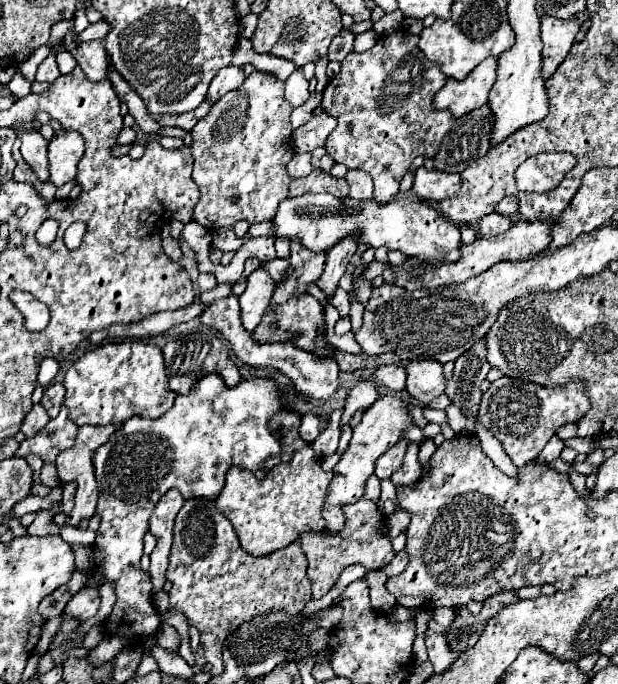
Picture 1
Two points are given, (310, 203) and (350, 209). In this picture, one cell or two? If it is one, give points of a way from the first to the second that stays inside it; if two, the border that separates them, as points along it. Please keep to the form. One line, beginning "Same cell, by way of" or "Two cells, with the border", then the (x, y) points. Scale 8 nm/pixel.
Same cell, by way of (316, 209)

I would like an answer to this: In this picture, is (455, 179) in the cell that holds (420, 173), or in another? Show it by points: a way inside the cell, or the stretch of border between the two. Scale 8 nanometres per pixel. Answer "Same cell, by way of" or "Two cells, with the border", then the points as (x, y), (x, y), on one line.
Same cell, by way of (436, 189)

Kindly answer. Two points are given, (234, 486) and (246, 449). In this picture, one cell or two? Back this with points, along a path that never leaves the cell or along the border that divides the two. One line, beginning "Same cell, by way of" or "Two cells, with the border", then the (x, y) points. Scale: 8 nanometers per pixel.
Two cells, with the border (215, 500), (219, 497), (225, 485), (227, 470), (230, 470), (233, 466), (240, 466), (250, 470), (258, 479), (263, 479), (268, 472)

